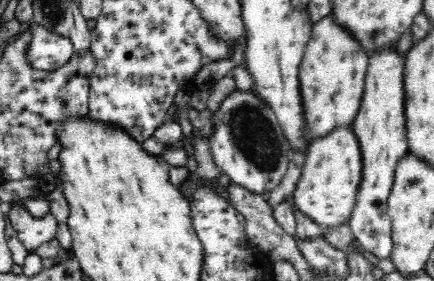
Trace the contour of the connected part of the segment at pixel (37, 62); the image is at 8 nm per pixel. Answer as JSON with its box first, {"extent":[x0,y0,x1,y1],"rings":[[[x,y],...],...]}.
{"extent":[20,21,74,69],"rings":[[[34,21],[20,23],[20,32],[27,29],[30,30],[31,40],[25,49],[25,60],[32,69],[58,69],[69,61],[74,52],[71,39],[48,31]]]}

